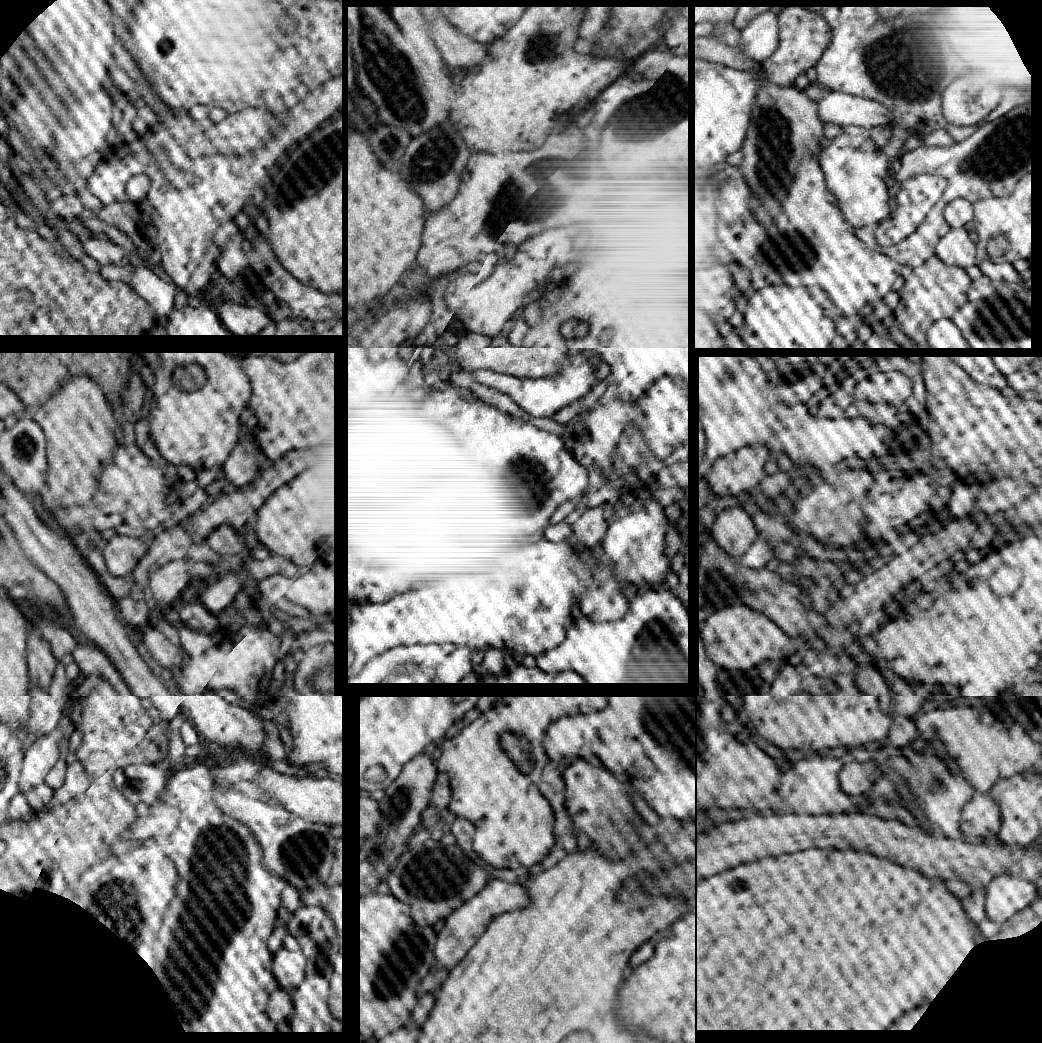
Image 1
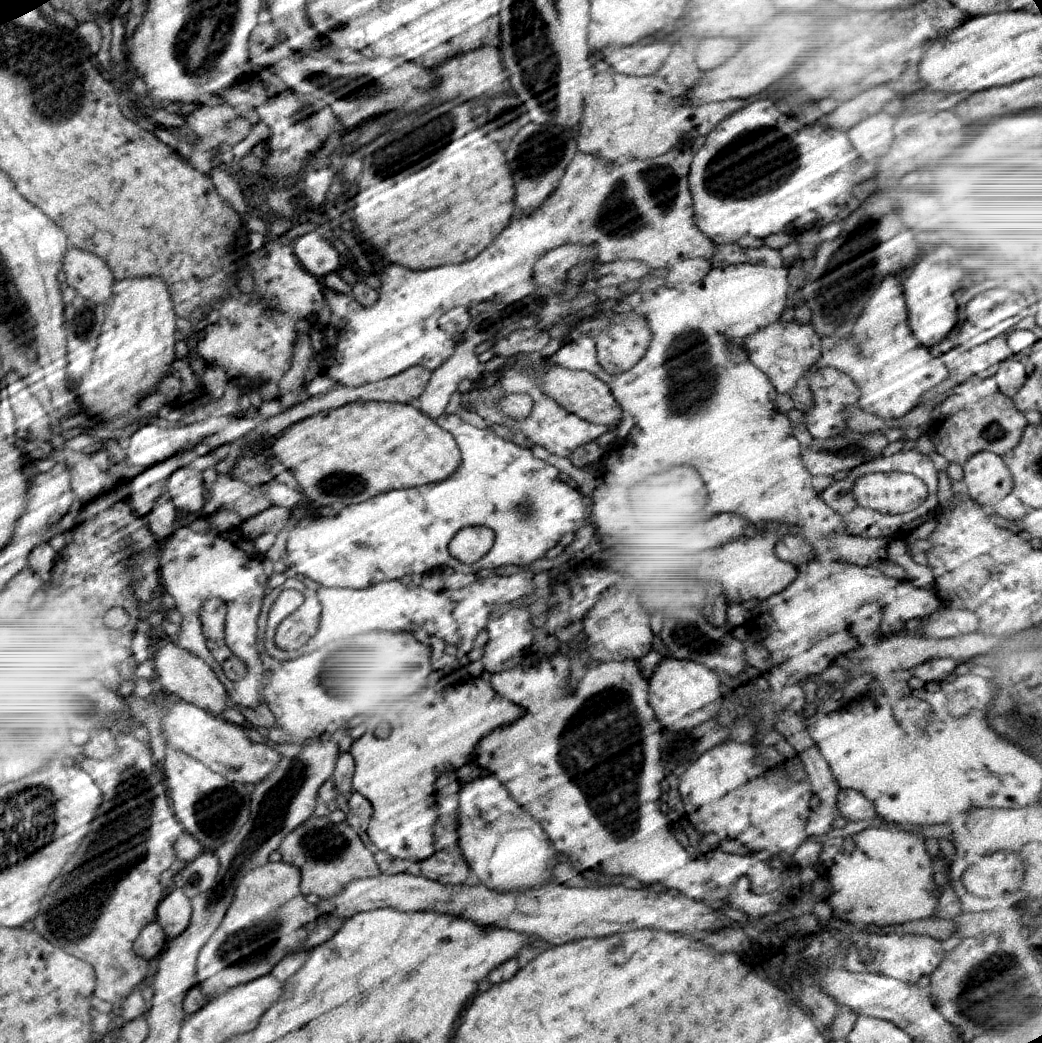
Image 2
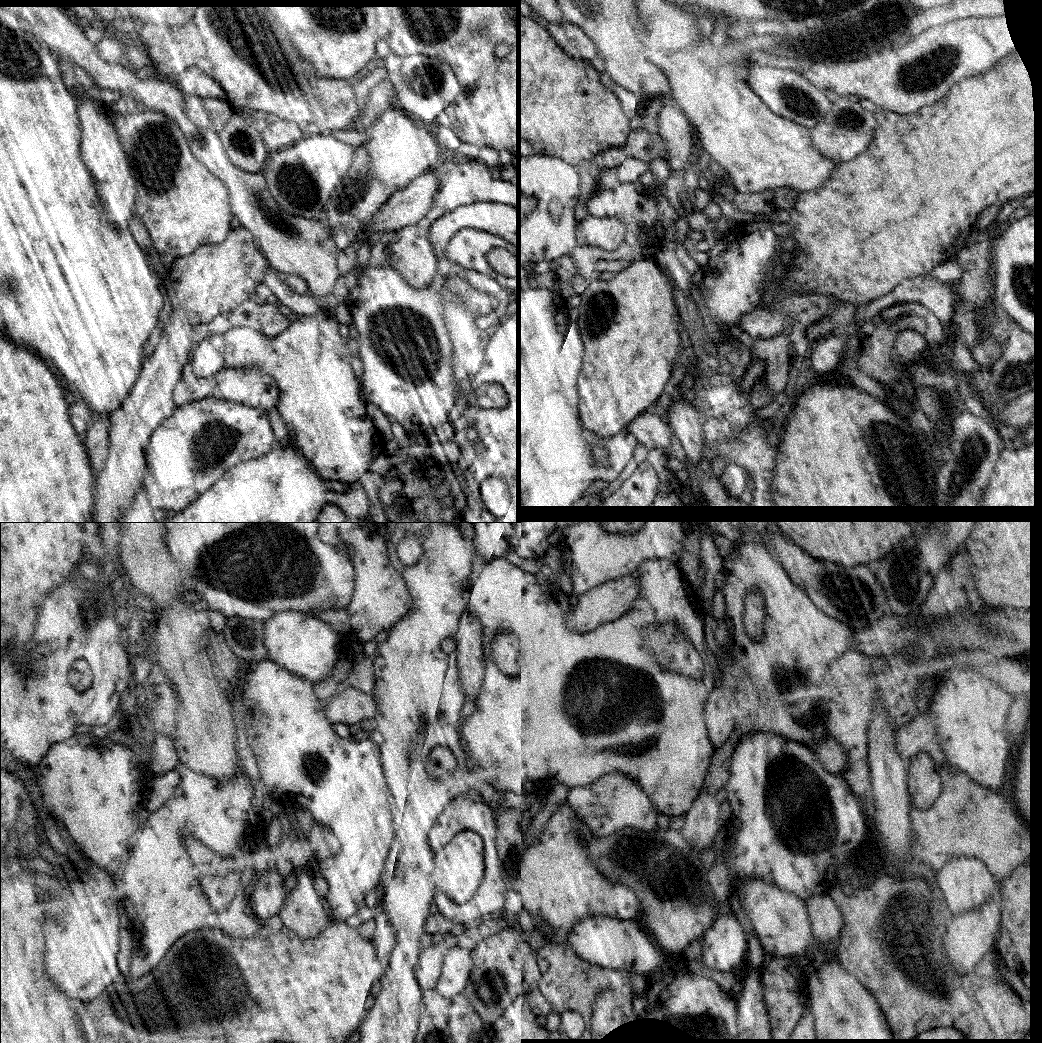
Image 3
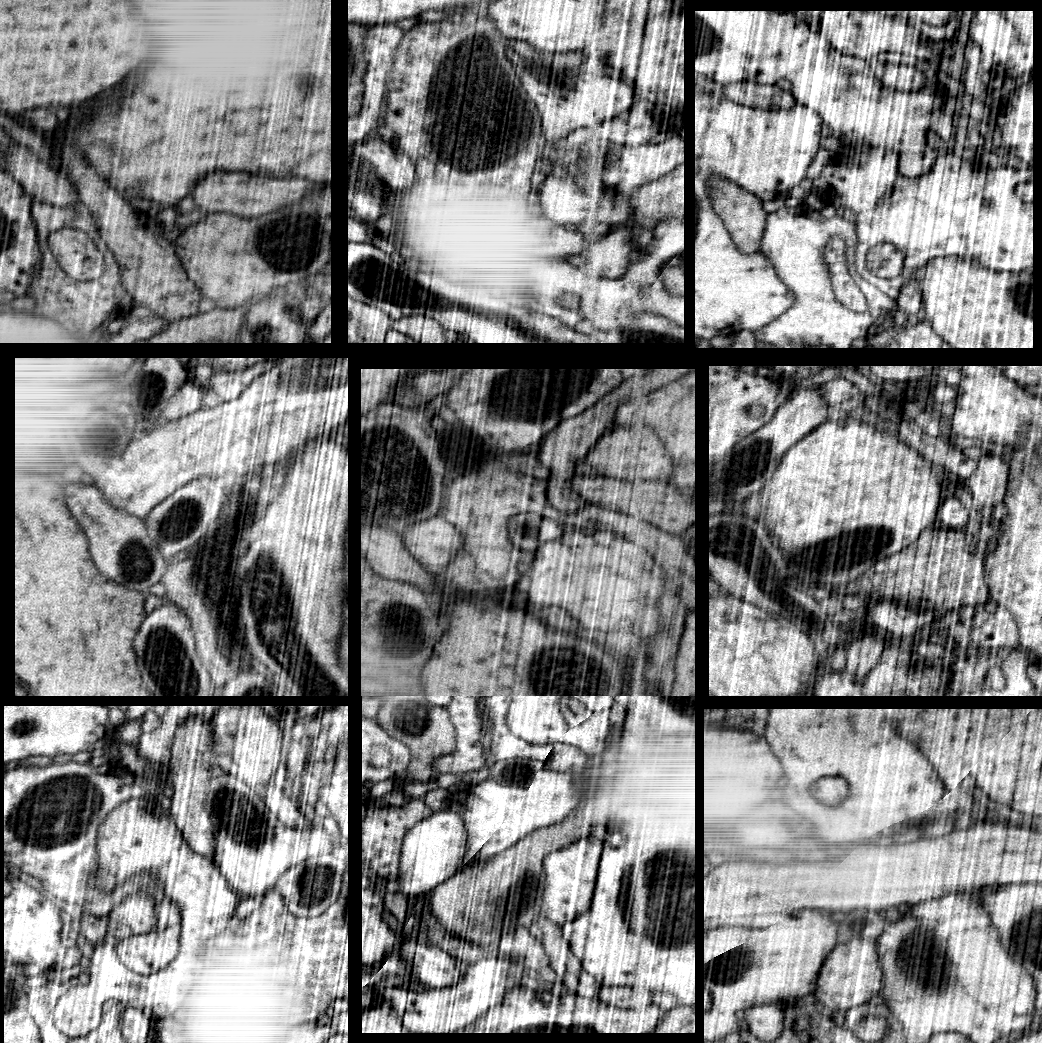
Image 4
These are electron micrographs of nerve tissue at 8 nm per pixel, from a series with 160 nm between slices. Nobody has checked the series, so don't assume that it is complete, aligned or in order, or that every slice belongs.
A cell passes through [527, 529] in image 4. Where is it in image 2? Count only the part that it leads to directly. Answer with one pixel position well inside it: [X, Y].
[712, 51]

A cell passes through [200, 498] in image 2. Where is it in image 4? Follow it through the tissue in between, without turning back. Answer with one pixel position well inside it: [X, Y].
[138, 1028]

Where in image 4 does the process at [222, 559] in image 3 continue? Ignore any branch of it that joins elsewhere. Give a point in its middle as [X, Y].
[945, 970]

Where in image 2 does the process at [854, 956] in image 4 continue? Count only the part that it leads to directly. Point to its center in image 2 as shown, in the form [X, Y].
[682, 695]

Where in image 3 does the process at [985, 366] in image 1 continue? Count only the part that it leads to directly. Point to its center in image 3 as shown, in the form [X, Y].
[457, 966]

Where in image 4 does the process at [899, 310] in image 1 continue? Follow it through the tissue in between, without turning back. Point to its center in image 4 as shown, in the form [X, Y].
[427, 729]

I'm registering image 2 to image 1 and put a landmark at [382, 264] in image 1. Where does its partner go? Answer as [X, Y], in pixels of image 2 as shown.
[474, 224]

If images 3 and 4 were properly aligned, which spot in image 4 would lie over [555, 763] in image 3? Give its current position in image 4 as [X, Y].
[628, 832]

